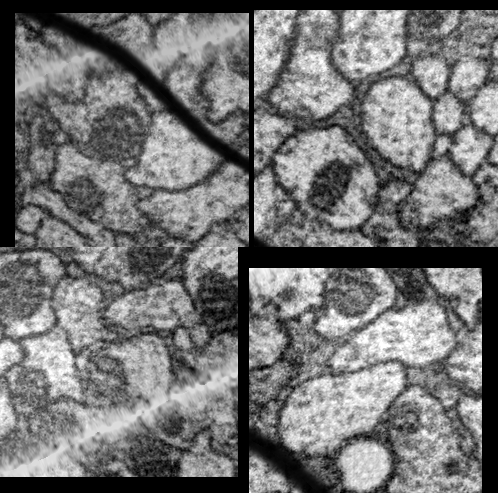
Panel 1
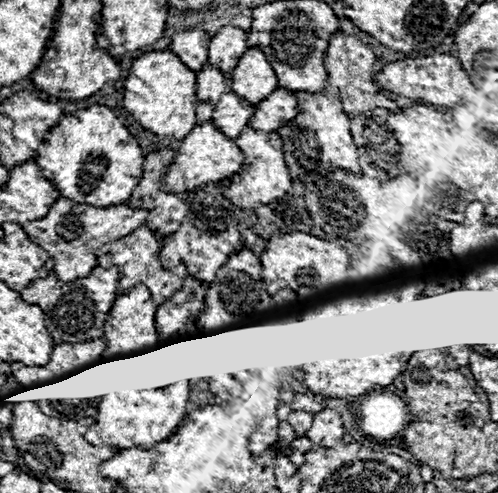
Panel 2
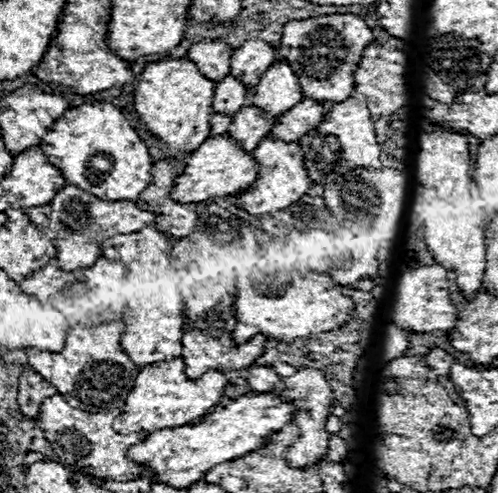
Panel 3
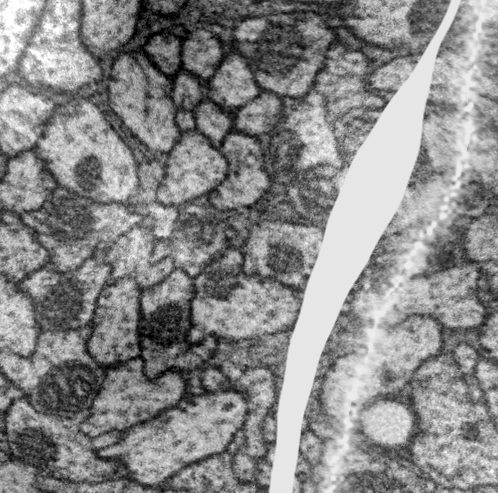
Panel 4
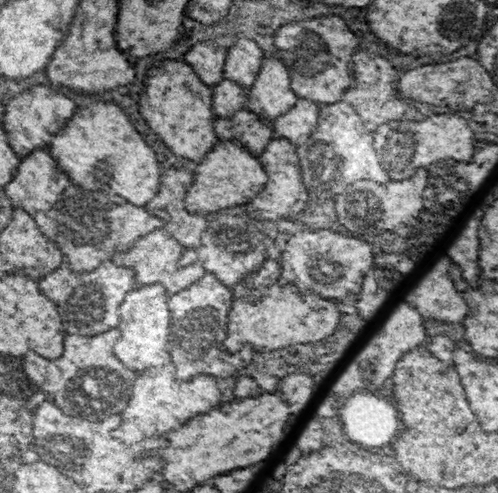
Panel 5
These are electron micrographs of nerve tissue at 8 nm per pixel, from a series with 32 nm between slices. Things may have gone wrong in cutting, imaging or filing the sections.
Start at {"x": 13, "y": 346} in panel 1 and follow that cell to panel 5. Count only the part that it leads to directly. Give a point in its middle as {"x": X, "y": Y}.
{"x": 298, "y": 127}

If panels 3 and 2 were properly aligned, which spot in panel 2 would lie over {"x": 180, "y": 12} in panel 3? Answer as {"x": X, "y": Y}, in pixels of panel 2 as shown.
{"x": 163, "y": 2}

